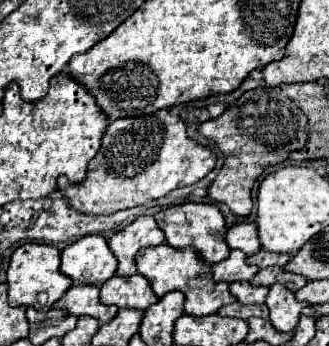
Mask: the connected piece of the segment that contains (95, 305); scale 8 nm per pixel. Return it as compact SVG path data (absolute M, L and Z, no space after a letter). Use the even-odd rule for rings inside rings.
M77 284L71 286L69 292L57 302L53 304L55 308L67 310L75 316L93 316L97 318L101 324L111 322L117 314L117 306L105 306L99 300L99 288L93 284Z

